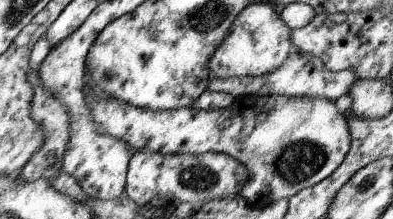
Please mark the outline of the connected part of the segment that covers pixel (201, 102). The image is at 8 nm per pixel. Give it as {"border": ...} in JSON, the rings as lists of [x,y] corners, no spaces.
{"border":[[[293,46],[290,51],[290,57],[280,68],[276,68],[273,72],[268,72],[264,76],[236,78],[236,81],[230,85],[230,89],[226,89],[226,83],[224,83],[224,89],[220,89],[222,81],[218,81],[216,83],[218,89],[207,87],[193,103],[192,107],[199,110],[219,110],[230,107],[236,98],[242,96],[253,96],[255,98],[269,95],[286,97],[312,96],[336,101],[342,95],[347,95],[355,79],[356,72],[352,69],[339,72],[330,71],[316,54],[301,52]]]}

